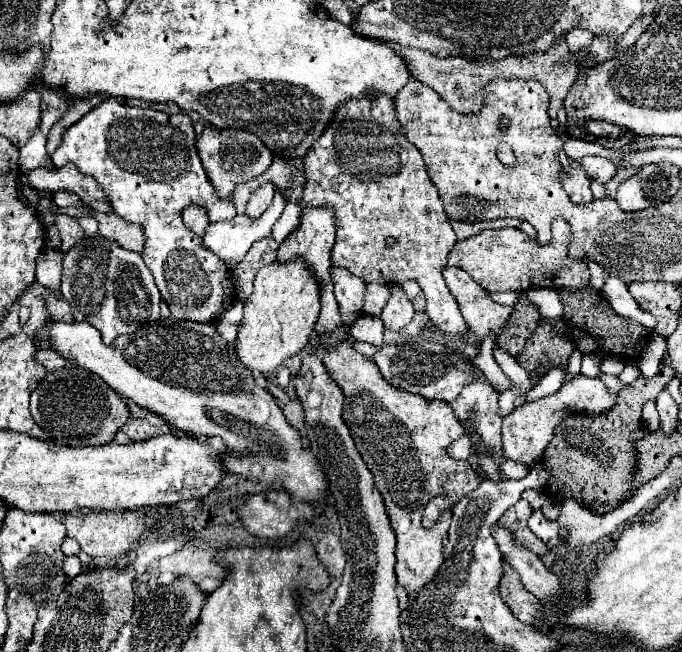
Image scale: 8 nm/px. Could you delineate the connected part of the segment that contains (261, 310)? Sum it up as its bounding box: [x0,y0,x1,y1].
[235,260,319,376]

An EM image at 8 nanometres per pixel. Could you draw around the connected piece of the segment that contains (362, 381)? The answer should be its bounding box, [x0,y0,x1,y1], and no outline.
[321,334,481,600]

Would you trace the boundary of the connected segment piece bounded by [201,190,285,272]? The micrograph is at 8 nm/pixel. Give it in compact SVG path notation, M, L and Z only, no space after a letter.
M277 190L273 204L267 208L265 216L257 220L245 220L245 216L235 216L231 220L219 220L207 226L203 240L203 246L211 250L231 272L233 262L241 262L245 252L251 248L251 244L259 238L271 236L273 224L279 220L281 212L285 208L283 192Z

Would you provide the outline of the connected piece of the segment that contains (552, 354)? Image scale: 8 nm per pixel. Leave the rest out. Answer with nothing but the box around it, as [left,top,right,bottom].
[517,318,573,376]

